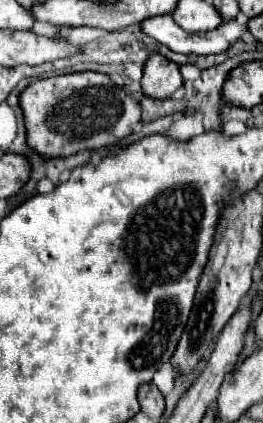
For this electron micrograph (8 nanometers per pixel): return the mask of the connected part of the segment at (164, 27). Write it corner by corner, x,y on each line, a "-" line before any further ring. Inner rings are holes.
156,16
140,22
140,30
160,42
162,46
170,48
172,52
182,54
220,54
228,50
236,40
246,34
246,26
238,24
236,20
224,22
220,28
212,32
186,32
170,16

